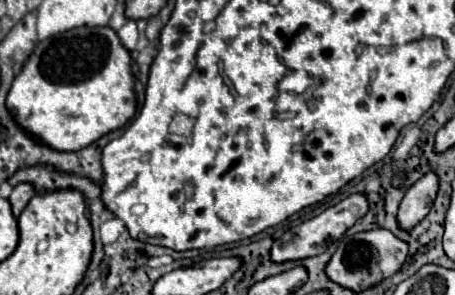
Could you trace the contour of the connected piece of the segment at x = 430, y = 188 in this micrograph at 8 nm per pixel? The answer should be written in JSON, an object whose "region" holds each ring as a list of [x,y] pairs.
{"region":[[[435,173],[423,175],[415,185],[411,185],[399,205],[397,221],[403,231],[411,231],[423,217],[429,213],[431,203],[437,195],[437,179]]]}

